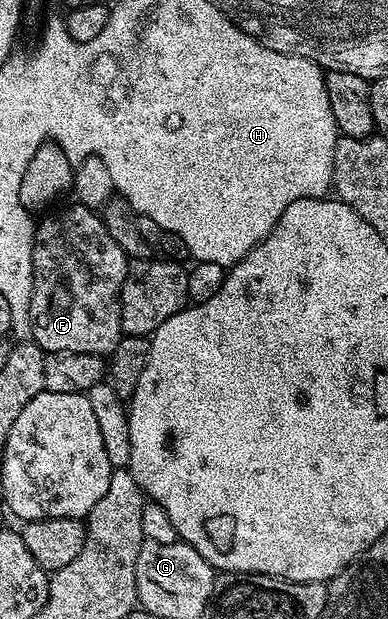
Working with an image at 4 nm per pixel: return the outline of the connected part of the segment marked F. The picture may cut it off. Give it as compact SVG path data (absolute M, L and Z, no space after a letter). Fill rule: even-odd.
M74 206L40 218L35 228L30 338L47 353L68 351L107 357L123 335L119 294L129 258L92 208Z

